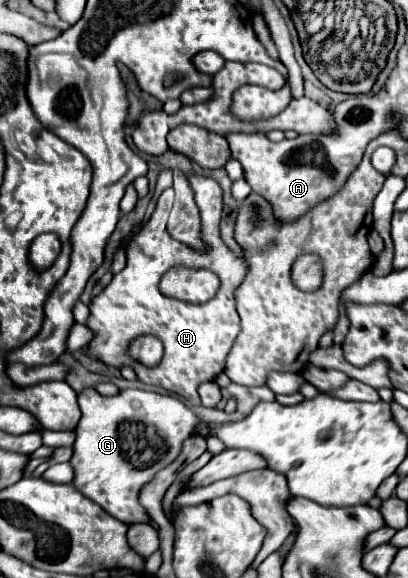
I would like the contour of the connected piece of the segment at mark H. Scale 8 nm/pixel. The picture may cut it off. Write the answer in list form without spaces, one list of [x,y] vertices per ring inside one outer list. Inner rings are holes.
[[[192,173],[188,177],[188,183],[194,191],[196,205],[200,207],[202,215],[202,233],[206,243],[210,243],[210,251],[200,253],[190,249],[184,243],[178,243],[172,239],[166,231],[168,213],[174,201],[174,191],[166,189],[156,209],[150,217],[150,221],[132,237],[126,257],[126,267],[114,275],[114,279],[108,283],[108,287],[92,299],[90,303],[90,319],[86,325],[96,333],[96,337],[90,343],[90,355],[96,359],[102,359],[106,365],[122,367],[130,365],[138,379],[142,383],[168,389],[184,399],[188,399],[192,405],[200,405],[200,397],[196,393],[198,385],[204,381],[214,381],[222,371],[226,357],[234,345],[234,339],[240,333],[240,317],[236,313],[234,303],[234,291],[240,287],[242,279],[246,277],[246,261],[232,253],[228,245],[220,237],[220,217],[222,217],[222,189],[212,177],[196,175]],[[174,265],[186,265],[196,269],[210,269],[220,277],[220,289],[218,293],[202,305],[178,305],[176,299],[162,297],[158,291],[160,277]],[[140,335],[154,335],[162,339],[164,355],[162,355],[162,367],[146,367],[134,361],[128,355],[128,345],[134,337]]]

